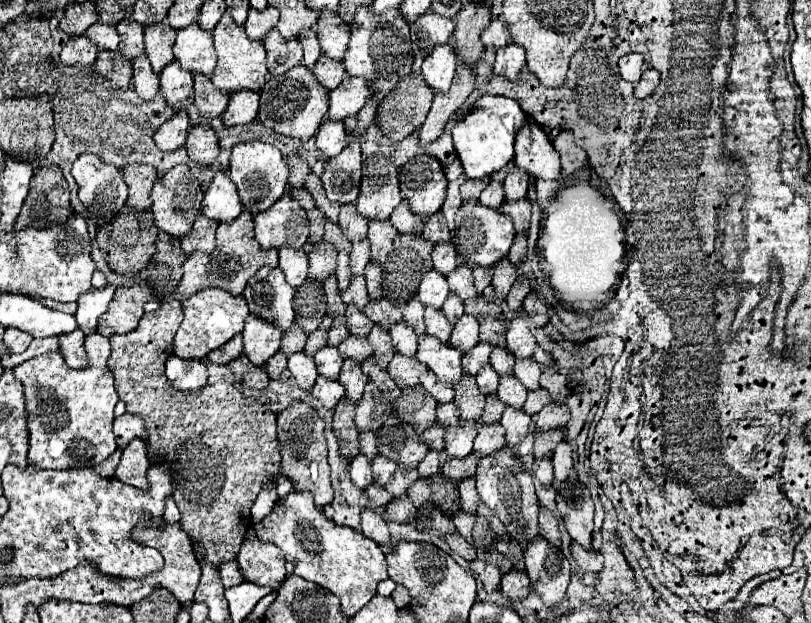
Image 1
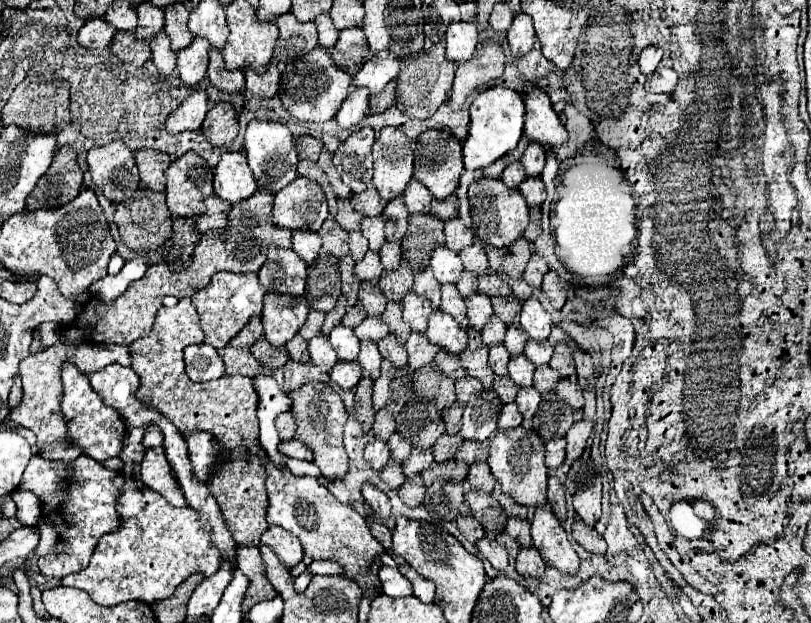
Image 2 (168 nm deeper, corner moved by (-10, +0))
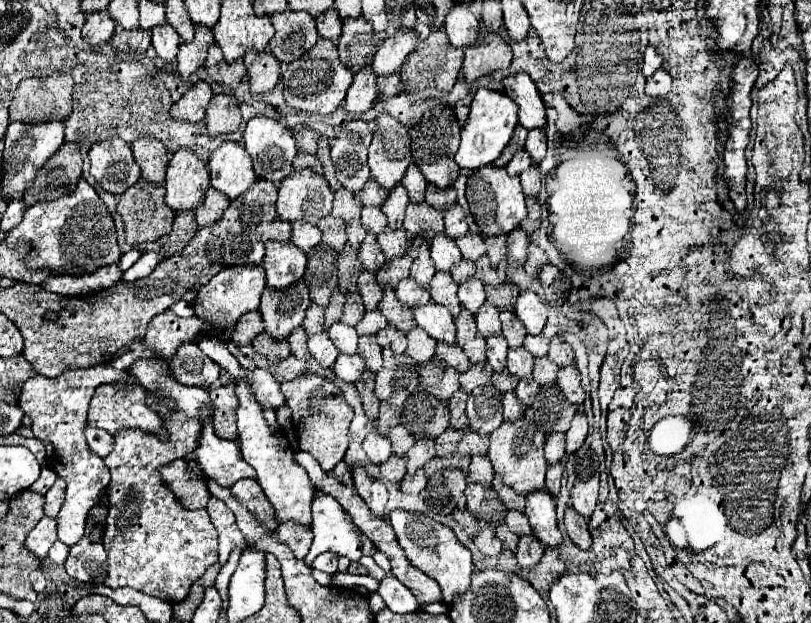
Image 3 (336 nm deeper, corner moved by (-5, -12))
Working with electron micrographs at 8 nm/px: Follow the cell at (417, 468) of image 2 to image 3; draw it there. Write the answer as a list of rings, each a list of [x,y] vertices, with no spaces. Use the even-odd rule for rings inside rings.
[[[420,438],[420,440],[416,440],[416,444],[410,448],[410,452],[406,456],[408,456],[408,472],[416,472],[430,458],[436,456],[436,452],[434,452],[434,438]]]

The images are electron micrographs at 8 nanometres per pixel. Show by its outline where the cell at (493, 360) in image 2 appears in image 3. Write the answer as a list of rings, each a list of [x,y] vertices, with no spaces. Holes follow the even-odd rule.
[[[498,334],[498,336],[488,336],[486,342],[488,342],[488,362],[490,362],[490,366],[496,372],[504,370],[504,366],[506,366],[506,350],[508,350],[506,338],[502,334]]]

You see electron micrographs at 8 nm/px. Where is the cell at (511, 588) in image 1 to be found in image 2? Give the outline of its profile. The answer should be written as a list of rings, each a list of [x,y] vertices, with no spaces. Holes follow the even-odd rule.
[[[521,548],[517,556],[517,572],[525,578],[539,578],[545,572],[545,562],[535,548]]]

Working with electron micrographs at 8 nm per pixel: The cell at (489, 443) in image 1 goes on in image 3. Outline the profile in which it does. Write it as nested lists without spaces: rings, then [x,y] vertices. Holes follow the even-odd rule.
[[[506,392],[502,404],[504,404],[504,420],[516,420],[526,410],[522,408],[522,402],[518,400],[518,396],[514,396],[514,392]]]

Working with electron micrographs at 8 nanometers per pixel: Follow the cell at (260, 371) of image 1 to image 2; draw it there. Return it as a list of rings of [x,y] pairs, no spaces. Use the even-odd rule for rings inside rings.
[[[265,338],[257,340],[253,346],[251,346],[251,354],[259,360],[261,368],[267,368],[269,372],[275,372],[277,368],[283,368],[285,362],[289,360],[287,356],[287,350],[281,346],[281,348],[273,348]]]

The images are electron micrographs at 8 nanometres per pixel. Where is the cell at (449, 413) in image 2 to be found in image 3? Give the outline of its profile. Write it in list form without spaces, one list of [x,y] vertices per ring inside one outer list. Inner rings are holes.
[[[458,390],[452,398],[450,398],[450,424],[456,428],[464,428],[466,426],[466,400],[468,400],[468,392],[466,390]]]

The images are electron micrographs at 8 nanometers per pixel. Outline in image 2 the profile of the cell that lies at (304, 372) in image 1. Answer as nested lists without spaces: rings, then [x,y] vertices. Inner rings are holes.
[[[319,334],[309,342],[309,358],[321,372],[331,372],[331,368],[337,364],[335,350],[331,348],[329,340]]]

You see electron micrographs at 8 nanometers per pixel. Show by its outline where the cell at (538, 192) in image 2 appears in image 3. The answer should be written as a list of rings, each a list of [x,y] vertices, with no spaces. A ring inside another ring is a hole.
[[[530,166],[528,170],[524,170],[520,174],[522,178],[522,188],[526,196],[538,196],[540,192],[540,168],[538,166]]]

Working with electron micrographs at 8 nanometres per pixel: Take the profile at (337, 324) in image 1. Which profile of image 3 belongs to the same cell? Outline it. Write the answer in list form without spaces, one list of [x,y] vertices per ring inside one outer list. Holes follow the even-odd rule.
[[[348,292],[346,294],[346,304],[344,304],[344,314],[340,318],[340,322],[344,324],[350,324],[350,326],[356,326],[362,318],[364,318],[364,304],[362,304],[362,298],[358,292]]]

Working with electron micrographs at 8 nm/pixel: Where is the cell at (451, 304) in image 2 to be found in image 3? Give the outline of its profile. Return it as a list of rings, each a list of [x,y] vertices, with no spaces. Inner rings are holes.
[[[436,272],[434,278],[430,280],[432,300],[436,304],[446,306],[452,312],[452,316],[458,316],[460,312],[460,300],[456,296],[456,290],[458,290],[458,284],[454,284],[450,272]]]

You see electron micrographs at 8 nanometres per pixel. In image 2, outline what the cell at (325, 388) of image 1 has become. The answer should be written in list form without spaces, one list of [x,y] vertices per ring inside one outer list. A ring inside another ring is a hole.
[[[339,362],[333,366],[329,376],[341,390],[351,390],[361,378],[361,368],[357,362]]]

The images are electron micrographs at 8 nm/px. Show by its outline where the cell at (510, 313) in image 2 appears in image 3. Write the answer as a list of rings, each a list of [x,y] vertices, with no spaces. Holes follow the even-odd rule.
[[[504,280],[498,288],[490,288],[490,286],[486,286],[486,302],[498,306],[500,310],[502,310],[502,308],[512,310],[512,304],[516,304],[518,292],[520,292],[520,288],[518,288],[514,282]]]

